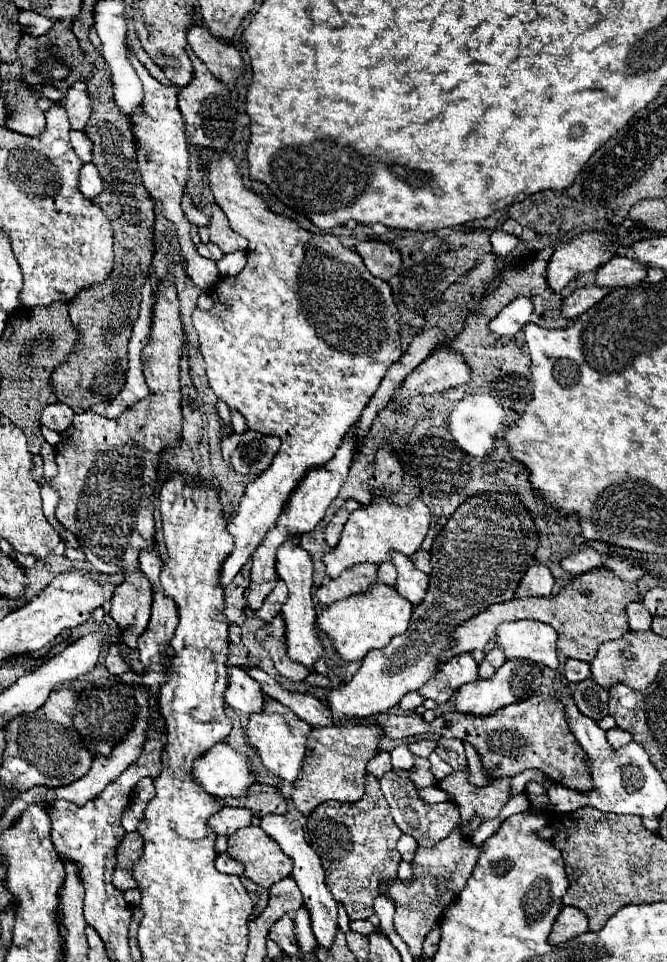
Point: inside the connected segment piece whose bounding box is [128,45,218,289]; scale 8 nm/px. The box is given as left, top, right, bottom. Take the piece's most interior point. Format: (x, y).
(160, 131)

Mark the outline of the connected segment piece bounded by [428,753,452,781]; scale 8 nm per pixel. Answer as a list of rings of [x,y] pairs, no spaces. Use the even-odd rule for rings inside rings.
[[[432,753],[432,755],[428,757],[428,761],[430,761],[430,771],[432,771],[432,775],[434,775],[438,781],[452,773],[452,767],[450,767],[448,763],[444,763],[436,753]]]

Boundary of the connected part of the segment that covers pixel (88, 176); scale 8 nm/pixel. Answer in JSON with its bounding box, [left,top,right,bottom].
[80,163,102,199]

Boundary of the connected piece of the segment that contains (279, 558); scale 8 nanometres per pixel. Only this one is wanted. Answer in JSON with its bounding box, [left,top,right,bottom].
[276,537,324,673]

